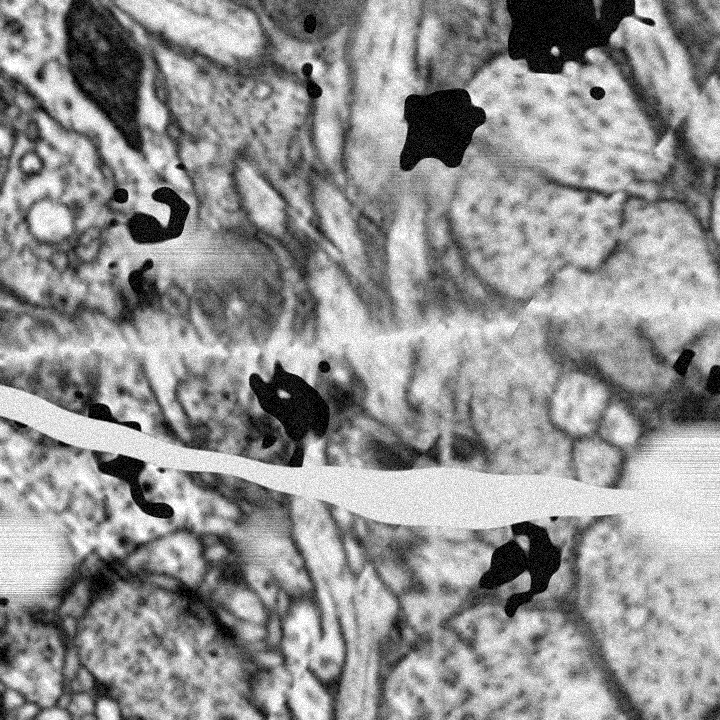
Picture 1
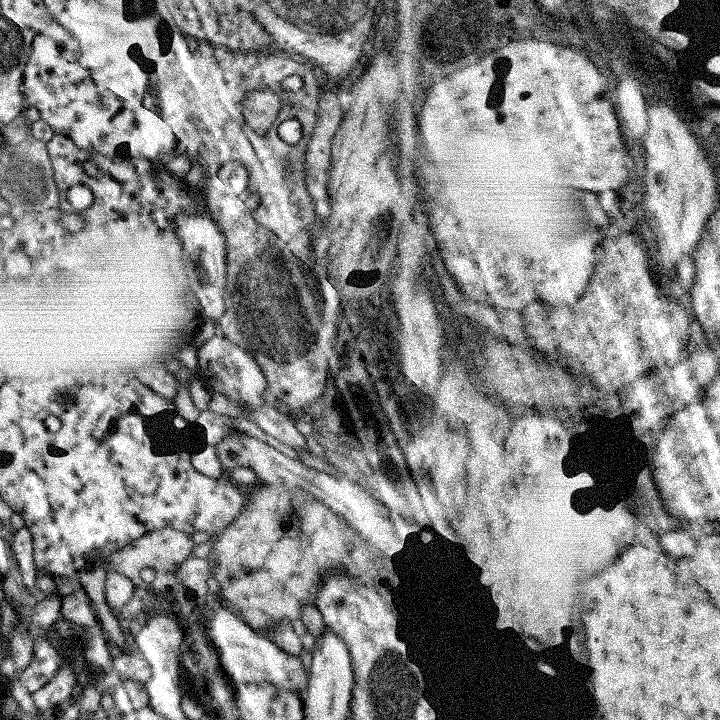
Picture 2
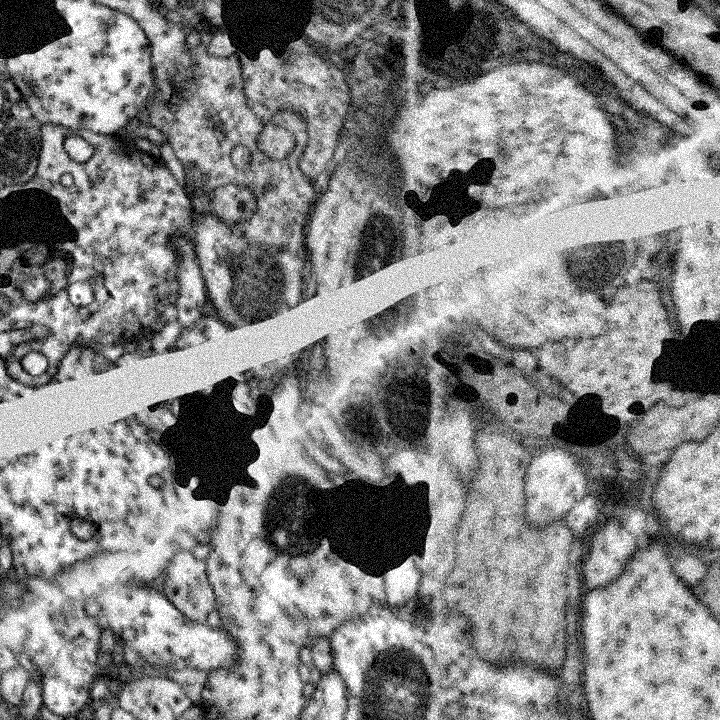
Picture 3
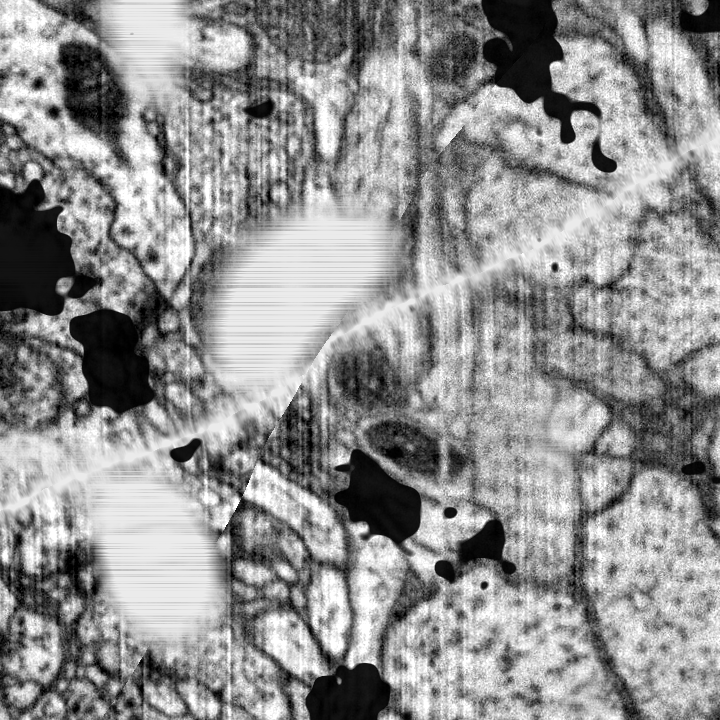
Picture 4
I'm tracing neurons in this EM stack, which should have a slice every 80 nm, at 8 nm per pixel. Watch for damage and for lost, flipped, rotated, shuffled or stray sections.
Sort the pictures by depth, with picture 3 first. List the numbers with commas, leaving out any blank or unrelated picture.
3, 2, 4, 1

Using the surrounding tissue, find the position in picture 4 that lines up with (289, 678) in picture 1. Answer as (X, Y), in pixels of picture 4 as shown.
(311, 623)

